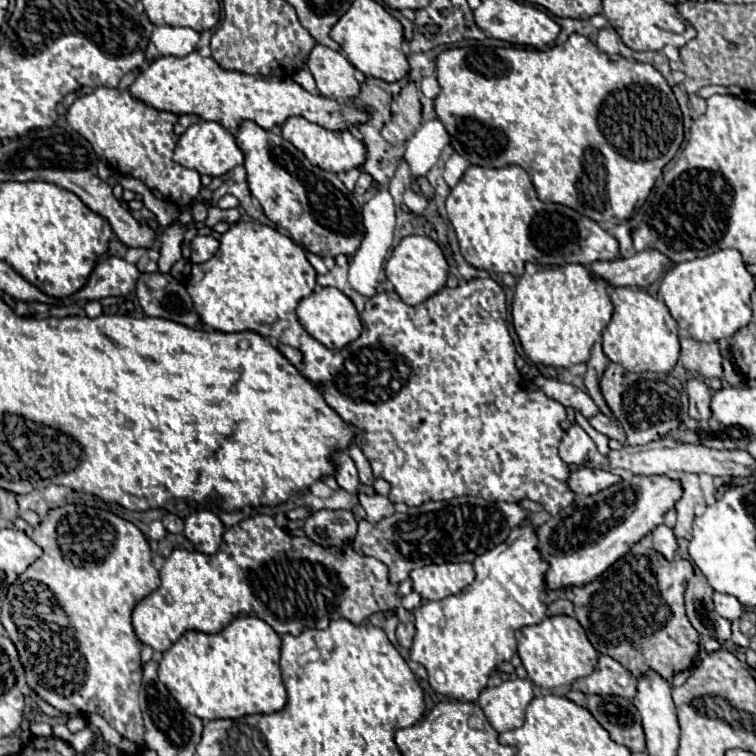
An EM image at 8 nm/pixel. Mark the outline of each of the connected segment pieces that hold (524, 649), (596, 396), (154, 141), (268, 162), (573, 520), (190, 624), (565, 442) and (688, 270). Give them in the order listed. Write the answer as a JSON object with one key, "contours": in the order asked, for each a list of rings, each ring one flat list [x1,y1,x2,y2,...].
{"contours":[[[547,617,533,627,519,629,515,637,519,643,519,657,523,661,523,667,527,669,529,679,543,689,571,685,573,681,591,675,599,659,599,651,589,643,585,629,579,625,575,617]],[[597,341,597,343,593,345,593,351,591,351,591,359,587,361,587,373,585,373,583,379,585,379,587,393,589,393,589,397,595,401,595,405,599,407,599,411,605,413,605,415,609,415,609,417,613,417,613,413,609,411,609,407,607,407,603,395,601,395,601,389,599,389,599,381,601,381,603,371,607,369,607,365,609,365,609,359,607,359,605,353,601,351,601,341]],[[97,87,93,93,79,97,67,109,67,123,93,145,97,157,109,163,113,171,135,177,149,189,157,189,171,203,185,207,199,195,201,179,197,171,173,161,173,149,179,141,173,133,177,119,177,115,159,111,133,97,129,89,121,91,109,87]],[[245,121,241,123,239,131,237,131,237,145,241,147,241,151,245,153,245,169,247,169,247,183,249,183,249,191,251,195,261,203,265,215,281,229,289,231,289,237,297,243,301,243,307,251,319,255,319,257,331,257,335,259,337,255,345,255,345,257,353,257,355,251,361,245,361,239,365,235,365,227,363,227,363,215,361,215,361,205,355,199,355,193,349,191,341,179,335,173,323,171,321,167,309,163,309,159,295,149,289,141,285,141,283,137,261,129,259,125,255,125,253,121]],[[635,475,633,479,619,481,597,495,575,497,569,507,561,509,537,529,537,549,543,561,549,563,545,573,545,589,571,589,595,581,637,541,661,525,665,511,671,509,679,497,681,485,665,475]],[[253,515,229,527,219,551,213,555,175,549,165,559,159,589,139,601,133,611,133,627,141,643,163,653,187,631,201,631,209,635,221,633,241,615,255,615,263,619,279,635,301,635,305,629,327,629,331,619,339,617,347,617,353,625,367,623,369,617,379,611,389,617,397,613,397,605,397,587,391,585,389,571,383,563,357,553,351,545,321,547,309,537,295,537,281,529,269,515]],[[573,425,569,431,565,431,559,445,559,457,567,465,583,465,591,461,595,453,597,453,595,443,579,425]],[[721,249,707,257,673,265,659,287,659,295,669,307,679,329,697,341,731,339,737,329,751,319,749,295,755,289,753,275,747,271,737,249]]]}

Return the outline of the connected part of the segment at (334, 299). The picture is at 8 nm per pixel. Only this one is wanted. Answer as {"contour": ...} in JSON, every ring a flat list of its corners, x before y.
{"contour":[[321,287,313,291,309,297,305,297,297,307,297,317,299,317,299,323,305,327,305,331,329,349,345,347,347,343,355,341,363,329,353,301,335,287]]}

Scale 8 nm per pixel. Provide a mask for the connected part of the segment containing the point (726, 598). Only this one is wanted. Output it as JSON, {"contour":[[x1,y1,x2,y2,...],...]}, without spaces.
{"contour":[[715,593,713,595,713,603,715,603,715,611,729,619,729,621,737,621,743,615,743,607,741,603,733,597,733,595,725,595,725,593]]}

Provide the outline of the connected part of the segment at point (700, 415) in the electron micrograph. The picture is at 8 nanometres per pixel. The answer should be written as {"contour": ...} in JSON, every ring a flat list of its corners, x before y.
{"contour":[[689,379,685,383,685,391,689,395,689,415,693,419,707,419,709,417,709,397,711,391,703,379]]}

